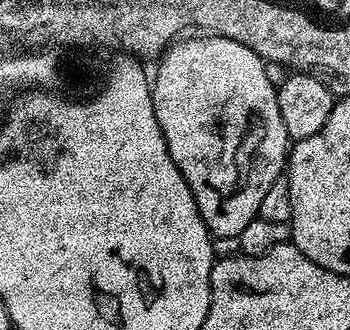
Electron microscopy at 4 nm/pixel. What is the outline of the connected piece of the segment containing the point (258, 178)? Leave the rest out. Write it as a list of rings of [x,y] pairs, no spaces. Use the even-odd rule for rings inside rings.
[[[202,33],[197,37],[199,39],[179,38],[162,52],[156,63],[158,68],[152,71],[150,96],[154,102],[156,121],[160,125],[164,141],[168,145],[168,153],[172,157],[172,161],[176,161],[176,169],[180,169],[184,181],[188,181],[188,185],[192,189],[192,197],[200,209],[200,217],[204,221],[204,225],[214,239],[220,237],[237,239],[240,232],[252,220],[258,218],[260,200],[268,194],[268,189],[272,189],[272,185],[276,180],[283,178],[288,162],[288,148],[291,146],[292,140],[289,133],[284,129],[284,117],[280,113],[280,101],[278,100],[278,89],[275,80],[270,80],[270,75],[266,72],[268,67],[263,59],[256,53],[252,53],[252,49],[248,49],[248,45],[240,45],[240,41],[232,41],[228,37],[220,37],[209,33]]]

